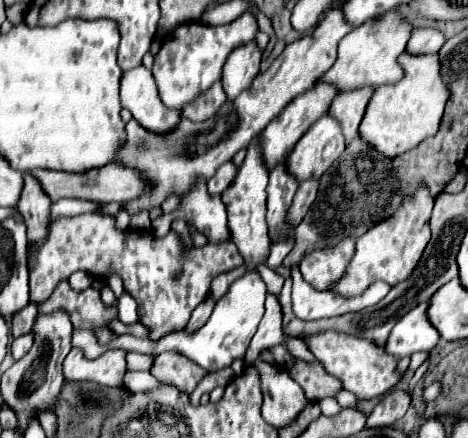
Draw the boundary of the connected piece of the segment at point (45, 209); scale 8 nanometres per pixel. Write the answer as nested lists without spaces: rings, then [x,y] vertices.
[[[29,172],[23,178],[25,178],[25,186],[23,186],[17,210],[21,212],[21,216],[25,218],[25,224],[27,224],[29,246],[31,244],[41,246],[47,238],[51,200],[49,200],[49,196],[45,196],[45,192],[41,192],[41,184],[37,184],[37,180],[33,180],[33,176]]]

